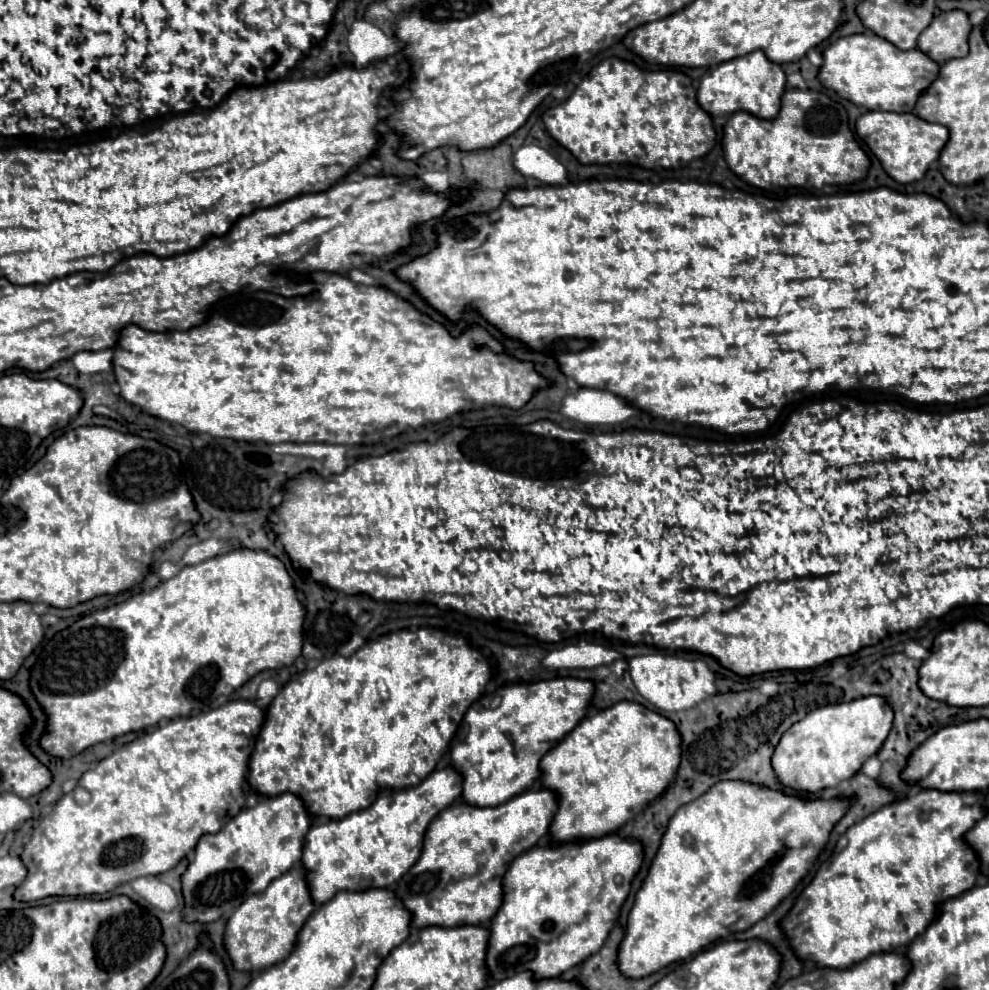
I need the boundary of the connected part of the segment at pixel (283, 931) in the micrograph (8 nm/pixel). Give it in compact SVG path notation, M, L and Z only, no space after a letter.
M301 867L291 869L289 873L271 881L265 891L255 893L243 901L229 917L223 935L223 945L231 957L233 969L259 971L283 961L291 953L291 947L295 947L295 935L311 915L313 905L315 903L311 901L311 893L307 889L305 871Z

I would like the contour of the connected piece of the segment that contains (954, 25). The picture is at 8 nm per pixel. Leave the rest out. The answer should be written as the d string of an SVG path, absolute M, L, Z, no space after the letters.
M963 11L937 13L929 27L921 31L917 39L917 49L941 65L949 59L967 55L969 31L969 17Z

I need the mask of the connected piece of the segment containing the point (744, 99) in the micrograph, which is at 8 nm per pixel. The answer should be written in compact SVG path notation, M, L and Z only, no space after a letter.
M751 51L743 57L725 61L721 65L717 65L713 71L705 73L699 81L697 87L697 103L699 107L703 107L703 111L707 111L709 115L731 115L735 111L747 111L759 119L775 119L775 115L779 113L781 107L781 95L785 91L785 73L777 63L771 63L763 51Z

